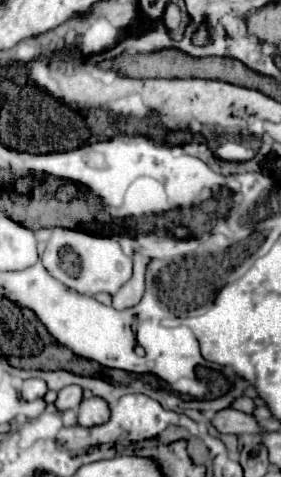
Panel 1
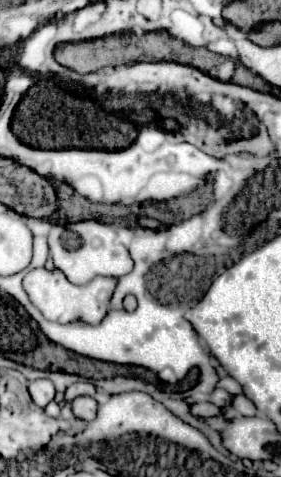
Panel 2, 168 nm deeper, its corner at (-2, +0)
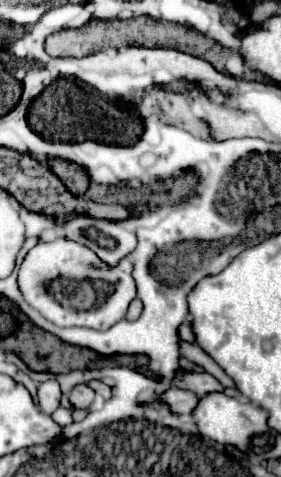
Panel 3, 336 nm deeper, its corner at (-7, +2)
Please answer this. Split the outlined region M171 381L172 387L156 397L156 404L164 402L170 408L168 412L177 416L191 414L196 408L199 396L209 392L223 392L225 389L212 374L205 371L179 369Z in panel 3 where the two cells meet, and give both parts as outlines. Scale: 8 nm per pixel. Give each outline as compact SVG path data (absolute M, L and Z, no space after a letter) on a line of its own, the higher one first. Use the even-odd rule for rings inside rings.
M186 369L177 370L173 380L172 387L191 390L194 394L204 396L209 392L223 392L225 386L222 386L209 372L194 372Z
M168 387L168 390L162 392L156 397L156 404L164 402L170 410L168 412L175 415L189 415L196 408L199 395L194 394L191 390L183 390L178 387Z

